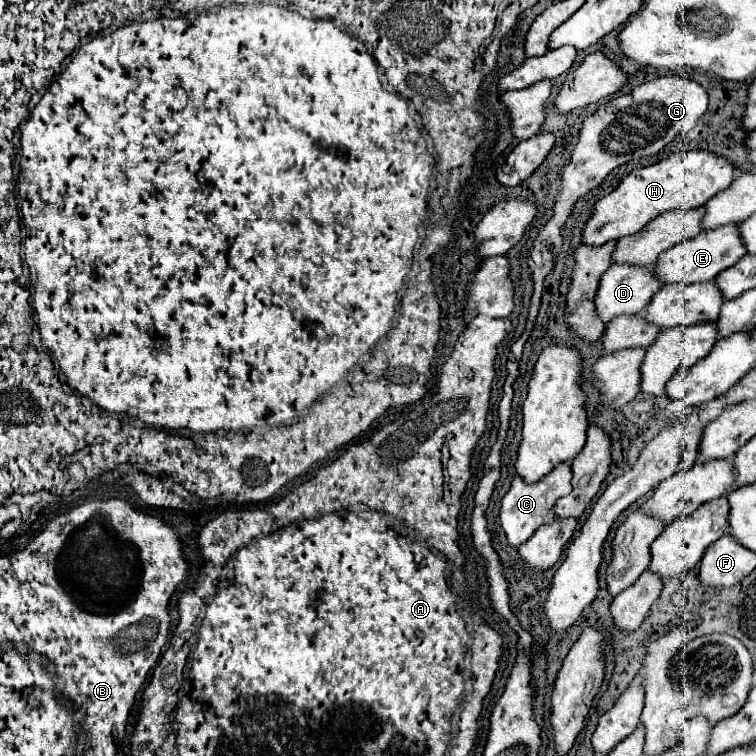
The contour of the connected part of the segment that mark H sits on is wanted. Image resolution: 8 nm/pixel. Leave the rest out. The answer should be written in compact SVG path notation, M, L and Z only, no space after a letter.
M705 150L677 152L665 160L655 162L653 166L633 170L621 180L621 184L599 198L593 206L589 220L583 224L581 242L587 246L603 246L605 242L619 240L639 232L647 222L657 218L661 212L675 208L693 210L703 206L717 192L725 190L733 180L733 166L725 158L717 158Z

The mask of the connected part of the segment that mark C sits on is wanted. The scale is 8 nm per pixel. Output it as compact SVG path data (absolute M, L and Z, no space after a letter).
M571 462L557 466L551 474L547 474L541 482L535 484L525 484L521 478L515 478L511 482L509 492L503 496L499 510L499 522L501 522L501 530L507 536L507 544L513 548L521 546L545 522L545 516L551 512L555 502L561 496L569 494L569 490L571 490Z

